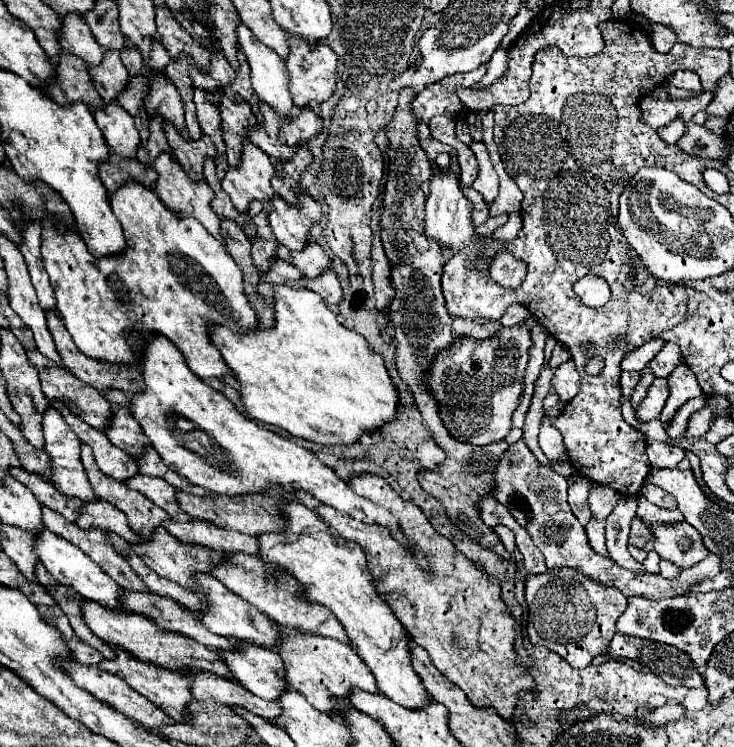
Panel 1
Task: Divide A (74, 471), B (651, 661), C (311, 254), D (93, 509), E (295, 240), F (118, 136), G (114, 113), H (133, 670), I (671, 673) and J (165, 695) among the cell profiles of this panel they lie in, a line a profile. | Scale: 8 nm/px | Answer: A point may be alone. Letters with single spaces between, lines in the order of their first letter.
A
B I
C
D
E
F G
H J

